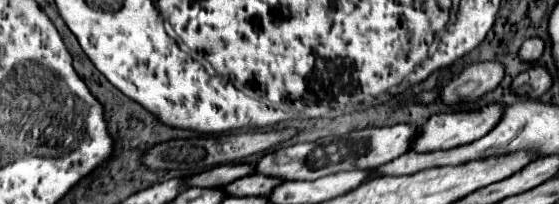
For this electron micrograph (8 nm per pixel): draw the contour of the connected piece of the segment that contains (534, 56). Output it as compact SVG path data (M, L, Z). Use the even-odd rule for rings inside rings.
M531 37L531 39L527 39L527 41L521 45L521 49L519 49L519 59L521 59L523 63L535 63L535 61L541 57L541 53L543 53L543 41L537 39L537 37Z

